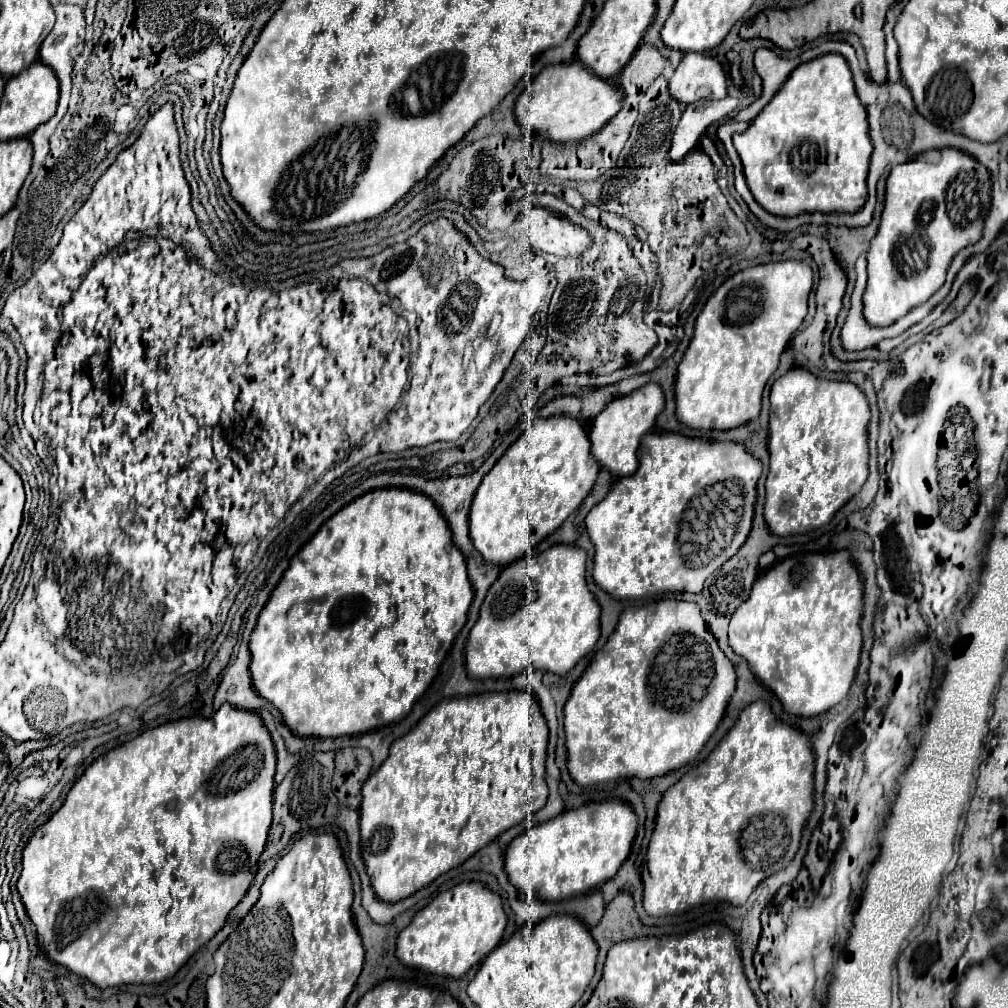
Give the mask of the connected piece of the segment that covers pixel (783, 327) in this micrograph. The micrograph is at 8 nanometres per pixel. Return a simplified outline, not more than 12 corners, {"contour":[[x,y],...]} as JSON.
{"contour":[[769,262],[725,280],[675,382],[697,430],[755,420],[807,316],[813,272]]}

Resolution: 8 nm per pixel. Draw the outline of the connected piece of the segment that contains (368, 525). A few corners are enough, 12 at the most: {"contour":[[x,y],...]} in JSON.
{"contour":[[371,490],[251,634],[297,736],[401,722],[467,622],[433,500]]}

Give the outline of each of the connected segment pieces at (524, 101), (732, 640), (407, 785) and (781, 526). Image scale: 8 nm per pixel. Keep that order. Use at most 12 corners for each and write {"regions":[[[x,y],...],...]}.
{"regions":[[[575,60],[519,96],[523,126],[577,142],[621,110],[617,86]],[[849,548],[783,558],[729,644],[781,700],[845,700],[863,580]],[[529,692],[447,698],[363,784],[385,902],[537,810]],[[791,368],[771,388],[765,520],[827,524],[861,490],[869,404]]]}

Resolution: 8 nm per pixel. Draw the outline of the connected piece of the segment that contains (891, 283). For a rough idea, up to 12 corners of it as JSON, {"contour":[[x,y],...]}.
{"contour":[[957,148],[893,166],[863,316],[927,302],[977,244],[991,172]]}

